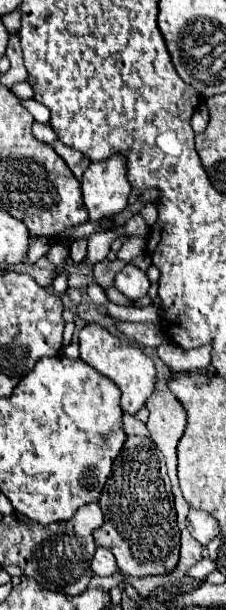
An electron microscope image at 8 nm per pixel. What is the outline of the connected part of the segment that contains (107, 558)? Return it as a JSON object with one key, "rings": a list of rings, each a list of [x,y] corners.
{"rings":[[[99,547],[99,549],[95,551],[95,555],[93,555],[91,569],[93,569],[95,575],[101,575],[101,577],[105,577],[105,575],[113,575],[113,573],[117,571],[117,563],[115,563],[113,553],[111,553],[109,549]]]}

